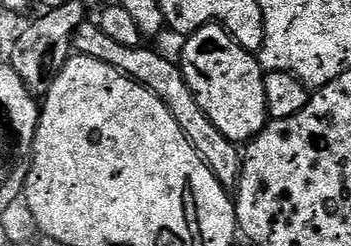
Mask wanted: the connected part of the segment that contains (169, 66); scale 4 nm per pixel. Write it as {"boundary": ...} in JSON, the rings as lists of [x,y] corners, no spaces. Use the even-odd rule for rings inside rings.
{"boundary":[[[87,20],[84,24],[80,24],[80,28],[74,34],[73,49],[104,64],[112,64],[112,68],[127,74],[133,82],[138,82],[144,88],[151,90],[166,105],[168,112],[172,112],[176,124],[180,124],[180,132],[188,136],[188,140],[196,148],[204,164],[208,164],[216,180],[220,180],[220,184],[227,188],[237,187],[238,178],[242,175],[242,154],[239,147],[232,140],[228,140],[228,136],[224,136],[224,132],[220,132],[220,128],[216,128],[212,120],[208,120],[192,88],[188,88],[188,80],[184,80],[181,65],[175,59],[173,62],[172,59],[149,50],[148,46],[143,44],[136,48],[128,48],[128,44],[116,44],[116,40],[112,40],[112,36],[102,31],[97,21]]]}

